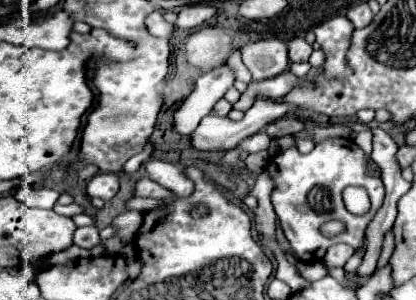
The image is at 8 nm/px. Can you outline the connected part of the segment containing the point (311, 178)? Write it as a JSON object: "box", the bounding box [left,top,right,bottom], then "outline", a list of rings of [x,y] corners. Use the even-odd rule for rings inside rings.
{"box":[265,139,385,261],"outline":[[[327,139],[315,145],[315,149],[307,155],[301,155],[297,147],[289,147],[283,153],[269,157],[265,171],[269,173],[273,181],[271,203],[283,227],[283,233],[287,241],[291,243],[293,253],[297,255],[299,261],[323,259],[327,247],[333,245],[333,241],[343,241],[351,245],[355,251],[363,247],[365,227],[371,221],[373,213],[381,207],[385,197],[385,187],[379,177],[373,177],[367,173],[367,155],[353,139]],[[349,185],[367,189],[371,199],[371,209],[367,213],[355,215],[345,209],[341,195],[343,195],[343,189]],[[333,219],[345,223],[345,233],[329,239],[321,233],[321,225]]]}

